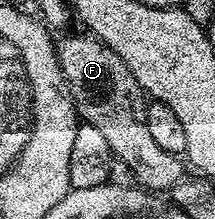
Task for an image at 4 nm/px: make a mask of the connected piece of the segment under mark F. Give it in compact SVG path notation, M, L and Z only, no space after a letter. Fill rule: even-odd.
M73 33L70 37L56 42L59 67L63 71L66 83L69 84L69 94L73 96L73 105L77 109L78 118L86 125L93 125L105 136L107 147L111 147L114 158L127 163L127 167L133 173L134 182L140 188L146 191L173 190L186 176L186 162L178 154L163 151L163 147L159 147L155 143L155 139L151 139L151 131L147 131L145 122L147 105L144 100L137 101L137 97L142 96L141 88L135 75L131 75L131 71L127 71L127 63L123 63L123 59L119 59L119 55L115 55L115 51L111 51L111 47L107 47L96 37L81 33Z

